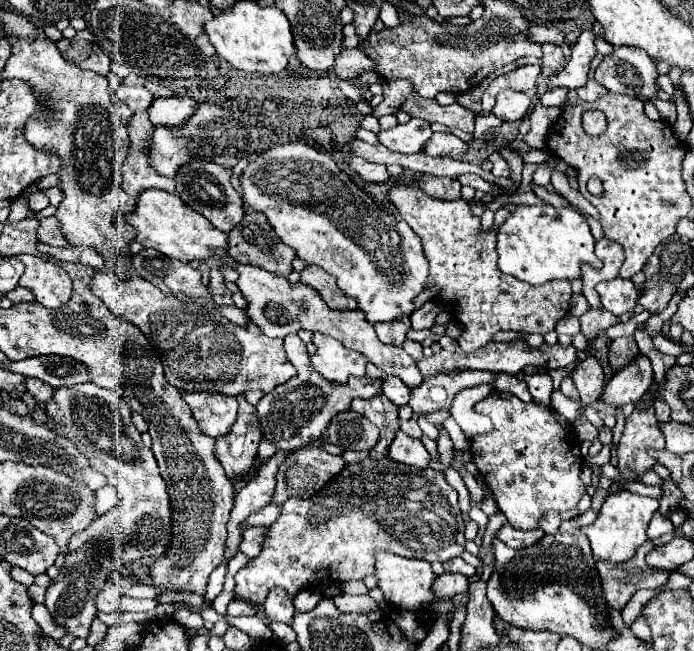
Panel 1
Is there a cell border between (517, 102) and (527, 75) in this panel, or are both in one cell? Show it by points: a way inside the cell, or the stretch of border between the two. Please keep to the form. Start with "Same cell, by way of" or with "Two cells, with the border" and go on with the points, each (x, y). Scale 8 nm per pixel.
Two cells, with the border (492, 112), (493, 107), (496, 103), (496, 96), (505, 89), (514, 89), (515, 91), (522, 91), (523, 93), (529, 94)

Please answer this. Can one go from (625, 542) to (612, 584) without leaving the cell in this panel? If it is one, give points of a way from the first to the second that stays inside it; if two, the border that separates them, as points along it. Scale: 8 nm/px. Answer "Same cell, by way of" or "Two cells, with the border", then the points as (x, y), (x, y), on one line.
Two cells, with the border (596, 560), (605, 560), (615, 563), (629, 561), (629, 559), (632, 559), (637, 554), (638, 548), (642, 547), (648, 540)

